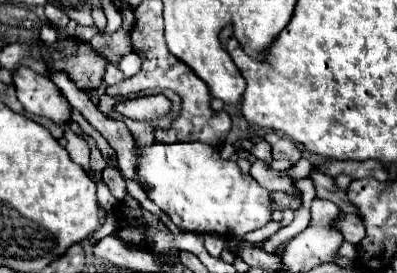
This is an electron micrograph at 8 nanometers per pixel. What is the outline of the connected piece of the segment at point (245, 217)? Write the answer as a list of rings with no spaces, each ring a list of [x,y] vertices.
[[[177,142],[177,144],[151,144],[137,152],[137,174],[147,186],[149,198],[175,222],[179,230],[195,234],[219,234],[243,240],[247,232],[271,222],[271,192],[261,188],[251,174],[243,174],[233,160],[223,160],[219,148],[203,142]]]

